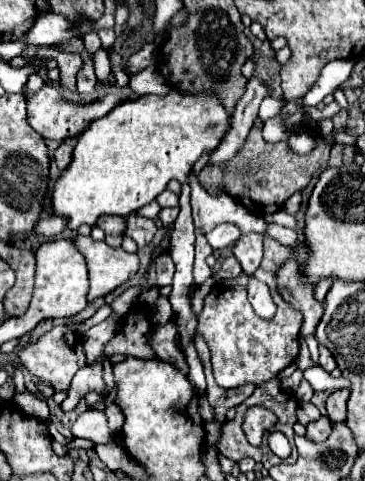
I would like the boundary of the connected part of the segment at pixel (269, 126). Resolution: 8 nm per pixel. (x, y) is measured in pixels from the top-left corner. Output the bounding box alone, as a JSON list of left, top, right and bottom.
[264,117,288,143]

